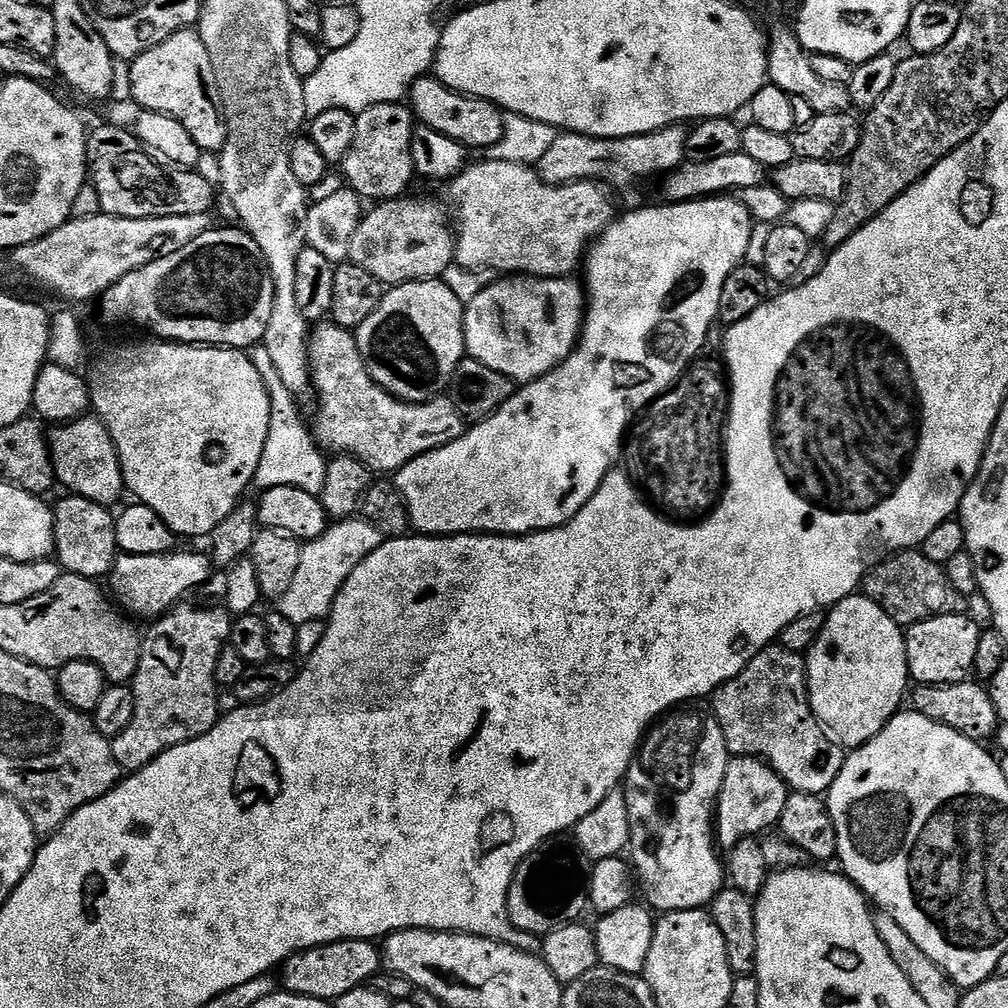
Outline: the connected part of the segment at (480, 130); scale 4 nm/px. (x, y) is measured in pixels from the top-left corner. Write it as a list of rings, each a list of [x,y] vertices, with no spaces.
[[[425,74],[413,82],[410,89],[410,107],[413,117],[423,127],[438,130],[438,134],[446,134],[446,138],[454,138],[454,142],[464,145],[465,149],[487,150],[502,138],[505,113],[498,105],[447,88],[435,75]]]

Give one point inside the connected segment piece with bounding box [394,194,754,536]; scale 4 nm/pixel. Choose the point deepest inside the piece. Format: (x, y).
(654, 276)

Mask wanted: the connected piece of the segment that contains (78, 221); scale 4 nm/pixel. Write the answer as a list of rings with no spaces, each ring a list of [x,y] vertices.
[[[207,212],[202,214],[174,214],[173,216],[151,216],[150,218],[122,218],[121,216],[105,216],[94,218],[73,218],[67,220],[58,230],[46,234],[42,239],[26,242],[26,246],[18,246],[7,253],[8,264],[20,276],[57,292],[64,300],[92,300],[103,295],[105,289],[121,280],[134,270],[154,262],[159,256],[172,254],[182,246],[198,238],[198,234],[207,232],[213,227],[213,217]]]

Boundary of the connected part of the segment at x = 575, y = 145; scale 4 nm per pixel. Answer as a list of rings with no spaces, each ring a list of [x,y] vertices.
[[[685,125],[670,127],[650,134],[627,136],[620,139],[598,139],[577,132],[559,133],[552,146],[542,154],[536,172],[547,184],[570,184],[579,180],[612,184],[628,184],[638,178],[667,174],[686,158],[689,129]]]

